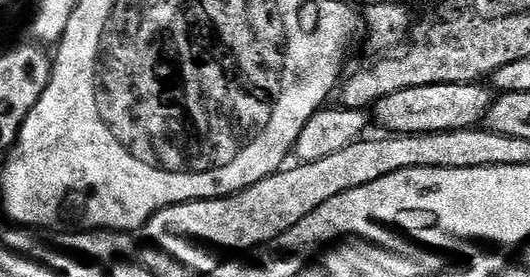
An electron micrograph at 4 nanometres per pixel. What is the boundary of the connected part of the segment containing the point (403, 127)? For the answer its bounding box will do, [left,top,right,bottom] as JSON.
[375,83,495,135]

